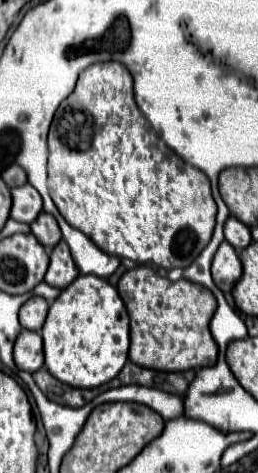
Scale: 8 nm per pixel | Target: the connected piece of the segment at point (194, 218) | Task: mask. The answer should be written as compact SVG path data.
M120 62L86 68L76 90L60 104L48 134L48 190L66 222L84 232L102 252L164 270L186 268L204 250L216 224L210 180L186 164L152 130L134 100L132 76Z

